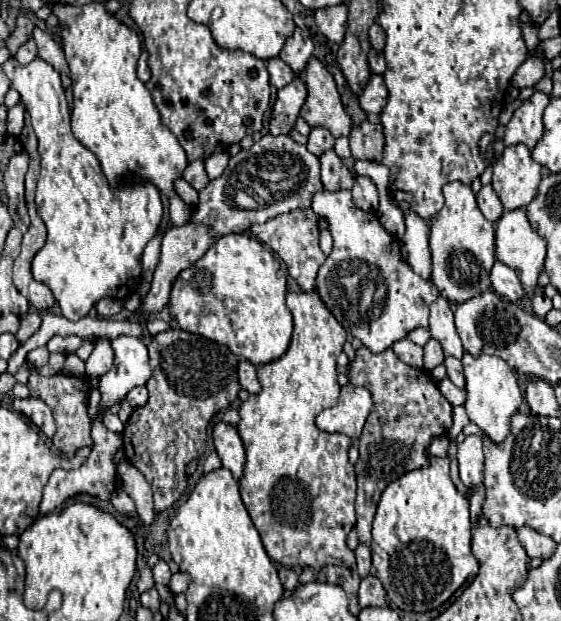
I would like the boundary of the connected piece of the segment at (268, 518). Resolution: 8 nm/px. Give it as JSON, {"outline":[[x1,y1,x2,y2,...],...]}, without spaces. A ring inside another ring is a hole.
{"outline":[[288,293,286,295,286,305,294,317,294,333,292,333,292,341,290,347,286,351,286,355,282,355,278,361,266,363,262,367,258,367,258,381,262,385,262,391,258,395,250,395,242,407,240,407,240,439,244,443,246,449,246,465,244,465,244,475,238,481,240,485,240,495,242,501,254,521,254,527,258,529,262,543,266,547,266,553,270,555,272,561,284,565,284,567,312,567,314,571,320,571,324,565,346,565,354,569,354,553,346,547,346,537,350,533,350,529,356,525,356,513,354,513,354,501,356,501,356,477,354,477,354,465,348,461,348,445,352,445,352,439,348,443,346,435,336,435,336,433,326,433,326,431,318,431,314,419,316,415,326,409,336,405,338,401,338,393,340,393,340,385,336,381,336,353,342,353,342,347,346,343,346,331,342,329,342,325,338,325,338,321,334,321,334,315,322,305,322,301,318,301,318,295,312,293]]}

